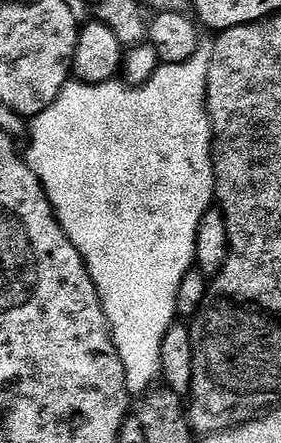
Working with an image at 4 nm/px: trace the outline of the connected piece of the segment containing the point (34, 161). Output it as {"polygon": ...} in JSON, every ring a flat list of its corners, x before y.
{"polygon":[[203,43,193,55,193,59,185,63,160,64,155,74,144,85,132,87,119,79,106,81,100,85,90,85,78,79,72,80,63,88,58,99,48,109,41,111,41,115,34,117,29,125,31,146,28,147,27,153,25,149,25,160,28,167,37,175,39,182,43,184,43,190,47,192,49,203,55,208,55,214,65,235,69,235,73,247,77,247,77,251,85,259,87,270,97,287,100,299,103,300,107,324,111,326,111,337,115,340,115,346,127,372,128,392,135,399,150,393,156,382,160,380,163,371,161,345,169,327,177,321,177,291,181,291,181,283,185,275,192,272,196,264,197,231,201,227,201,219,205,211,212,208,215,201,215,155,211,116,207,114,207,80,209,79,209,63,212,59,211,45]]}

